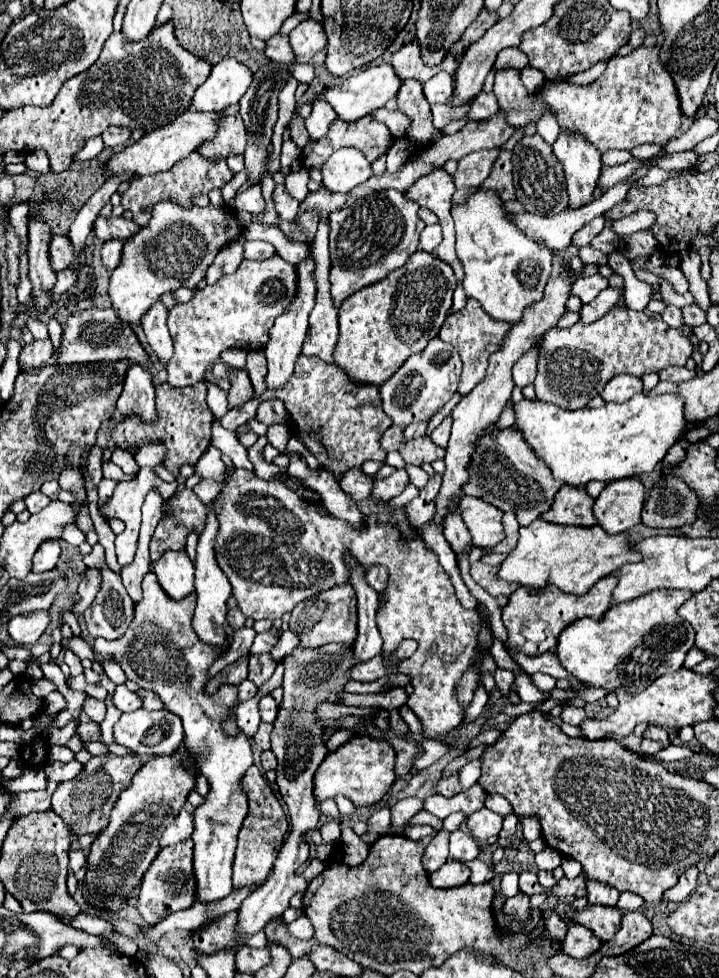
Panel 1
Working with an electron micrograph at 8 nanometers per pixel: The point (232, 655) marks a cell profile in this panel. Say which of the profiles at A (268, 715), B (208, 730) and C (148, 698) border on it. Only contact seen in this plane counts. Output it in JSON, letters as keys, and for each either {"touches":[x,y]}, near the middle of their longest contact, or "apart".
{"A":"apart","B":{"touches":[211,665]},"C":"apart"}

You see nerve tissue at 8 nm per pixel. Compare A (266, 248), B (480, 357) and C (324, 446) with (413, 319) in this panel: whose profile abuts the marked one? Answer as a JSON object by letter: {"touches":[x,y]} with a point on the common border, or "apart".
{"A":"apart","B":{"touches":[444,322]},"C":{"touches":[352,382]}}

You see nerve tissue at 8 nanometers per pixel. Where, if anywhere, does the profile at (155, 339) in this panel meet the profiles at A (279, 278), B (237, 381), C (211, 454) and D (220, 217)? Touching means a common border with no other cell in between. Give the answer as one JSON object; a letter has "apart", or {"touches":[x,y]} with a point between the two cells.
{"A":{"touches":[170,337]},"B":"apart","C":"apart","D":{"touches":[149,309]}}

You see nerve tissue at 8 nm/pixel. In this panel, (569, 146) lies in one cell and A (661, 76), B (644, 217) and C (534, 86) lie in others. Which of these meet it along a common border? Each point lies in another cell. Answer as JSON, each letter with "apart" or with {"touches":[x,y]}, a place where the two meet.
{"A":{"touches":[584,137]},"B":"apart","C":"apart"}

